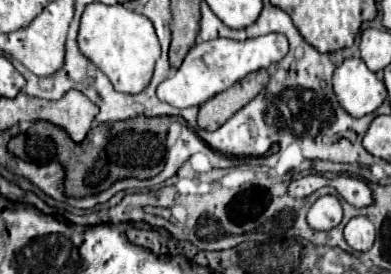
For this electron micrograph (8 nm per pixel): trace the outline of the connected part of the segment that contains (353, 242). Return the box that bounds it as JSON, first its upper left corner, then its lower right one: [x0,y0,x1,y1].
[345,215,375,251]

